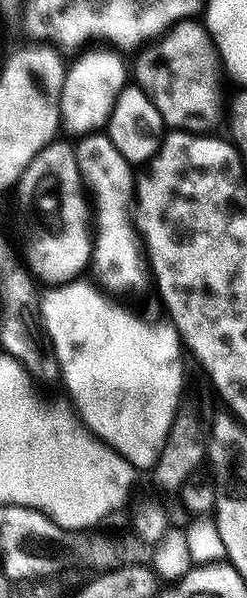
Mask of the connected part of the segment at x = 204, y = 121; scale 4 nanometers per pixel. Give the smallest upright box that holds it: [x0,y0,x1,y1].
[133,17,225,133]

